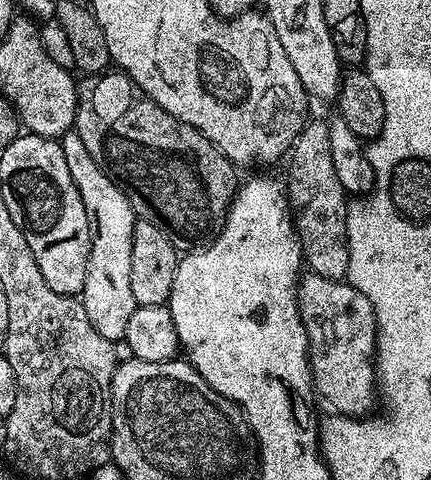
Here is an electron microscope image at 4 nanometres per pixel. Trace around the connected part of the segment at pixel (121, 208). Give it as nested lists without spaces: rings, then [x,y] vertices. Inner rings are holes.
[[[78,133],[63,134],[60,141],[64,160],[68,162],[68,172],[80,192],[80,200],[90,225],[88,276],[84,276],[80,301],[84,312],[88,312],[88,320],[92,320],[92,328],[96,328],[100,336],[115,343],[124,338],[128,319],[136,307],[132,296],[132,280],[129,278],[132,273],[132,228],[136,215],[118,183],[102,171],[96,160],[92,160]]]

